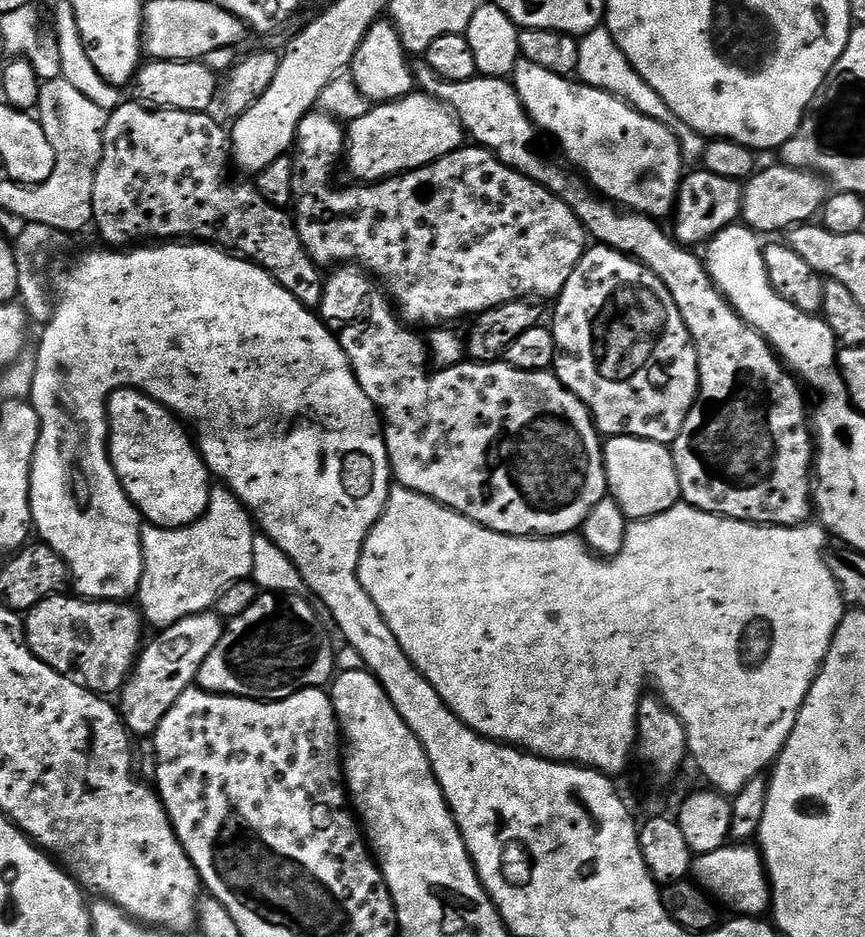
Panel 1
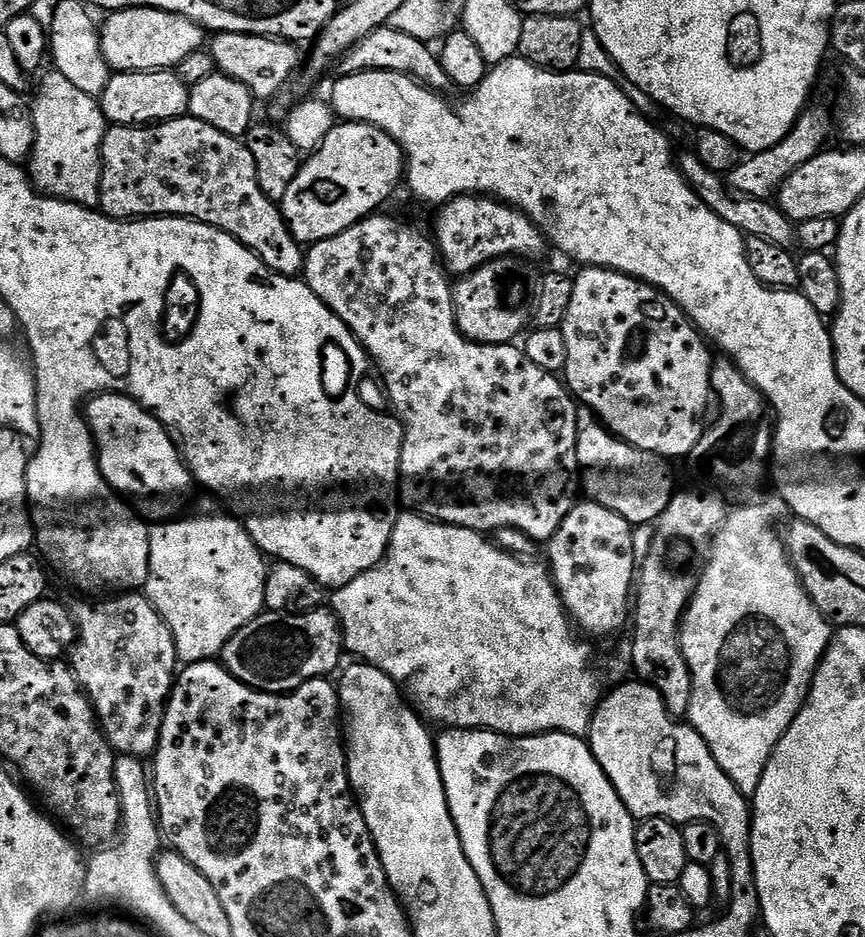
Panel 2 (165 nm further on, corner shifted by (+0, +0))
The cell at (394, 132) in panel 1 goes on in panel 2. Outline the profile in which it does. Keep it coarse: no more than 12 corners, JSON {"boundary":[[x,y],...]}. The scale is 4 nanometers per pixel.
{"boundary":[[336,122],[282,202],[302,246],[379,213],[406,176],[378,126]]}

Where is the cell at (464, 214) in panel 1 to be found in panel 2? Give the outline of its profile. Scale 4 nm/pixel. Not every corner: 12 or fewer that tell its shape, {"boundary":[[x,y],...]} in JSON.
{"boundary":[[483,194],[437,212],[434,243],[456,278],[499,256],[536,258],[544,233]]}

